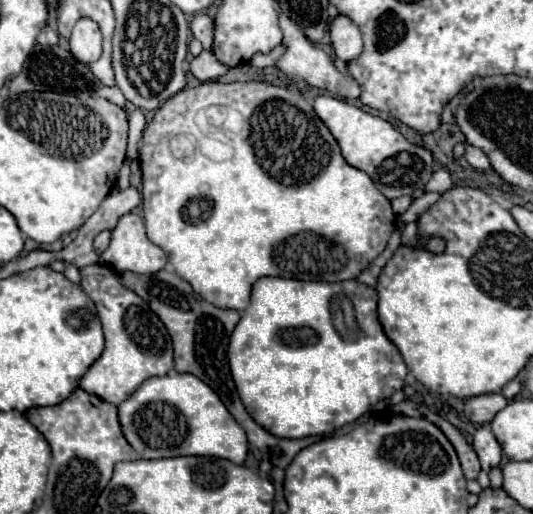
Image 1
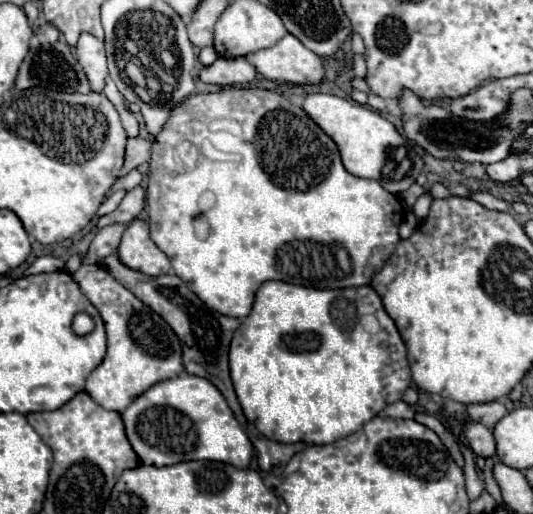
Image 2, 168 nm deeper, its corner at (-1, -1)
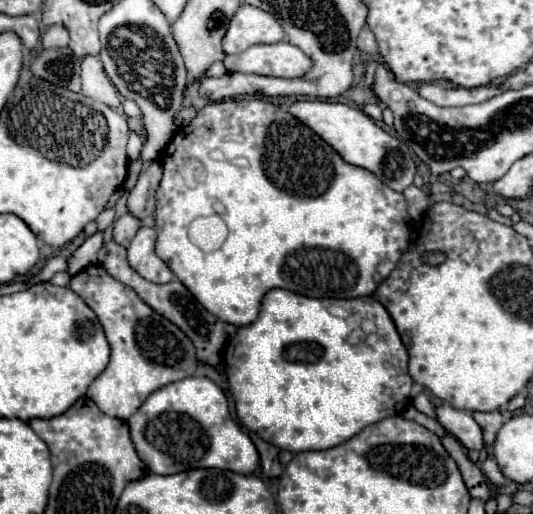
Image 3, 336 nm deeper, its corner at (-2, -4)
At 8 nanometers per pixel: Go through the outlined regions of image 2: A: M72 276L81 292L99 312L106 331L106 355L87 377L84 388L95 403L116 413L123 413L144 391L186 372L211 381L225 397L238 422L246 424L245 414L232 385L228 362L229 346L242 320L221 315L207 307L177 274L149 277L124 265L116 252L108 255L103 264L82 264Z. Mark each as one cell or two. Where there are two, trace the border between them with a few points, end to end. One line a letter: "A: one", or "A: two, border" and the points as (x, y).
A: two, border (102, 265), (115, 279), (152, 308), (175, 333), (180, 342), (182, 365), (185, 371)

